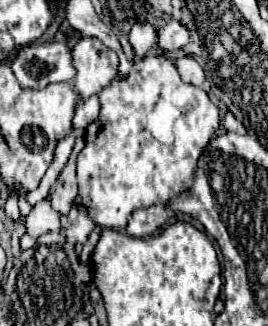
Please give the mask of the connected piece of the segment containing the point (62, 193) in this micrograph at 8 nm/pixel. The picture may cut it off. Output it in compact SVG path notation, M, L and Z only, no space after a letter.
M79 139L73 147L73 153L65 165L65 169L61 171L57 183L55 183L55 193L51 195L51 207L61 213L67 215L75 197L77 197L77 177L75 177L75 165L77 165L77 155L81 153L81 149L85 147L85 139Z

